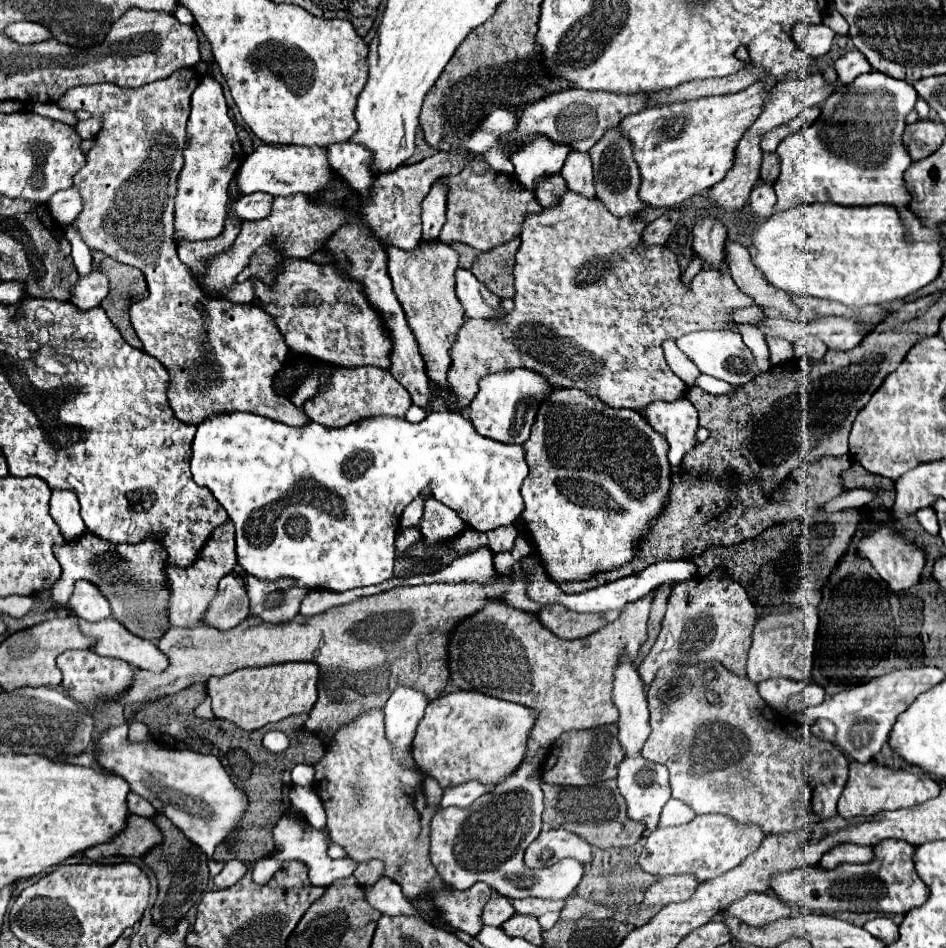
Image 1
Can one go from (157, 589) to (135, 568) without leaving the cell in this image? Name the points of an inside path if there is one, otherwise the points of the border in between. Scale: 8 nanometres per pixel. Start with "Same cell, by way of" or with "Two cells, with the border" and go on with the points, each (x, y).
Same cell, by way of (151, 588)

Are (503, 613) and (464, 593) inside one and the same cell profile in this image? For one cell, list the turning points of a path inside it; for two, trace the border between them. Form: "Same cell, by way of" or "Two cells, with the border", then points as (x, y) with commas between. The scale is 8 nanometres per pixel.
Two cells, with the border (447, 646), (450, 631), (458, 624), (458, 621), (463, 621), (467, 616), (481, 611), (490, 599), (503, 599), (519, 610), (536, 613)

